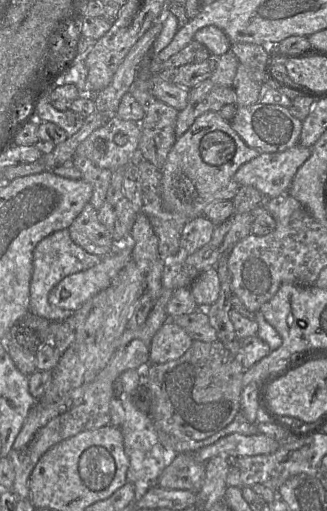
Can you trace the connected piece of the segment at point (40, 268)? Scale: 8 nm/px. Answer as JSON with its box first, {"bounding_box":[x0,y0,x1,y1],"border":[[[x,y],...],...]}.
{"bounding_box":[30,229,104,322],"border":[[[62,229],[42,239],[33,250],[33,273],[30,282],[30,312],[51,321],[63,322],[74,311],[49,303],[50,291],[66,276],[84,271],[98,264],[104,256],[90,254],[70,237],[69,229]]]}

